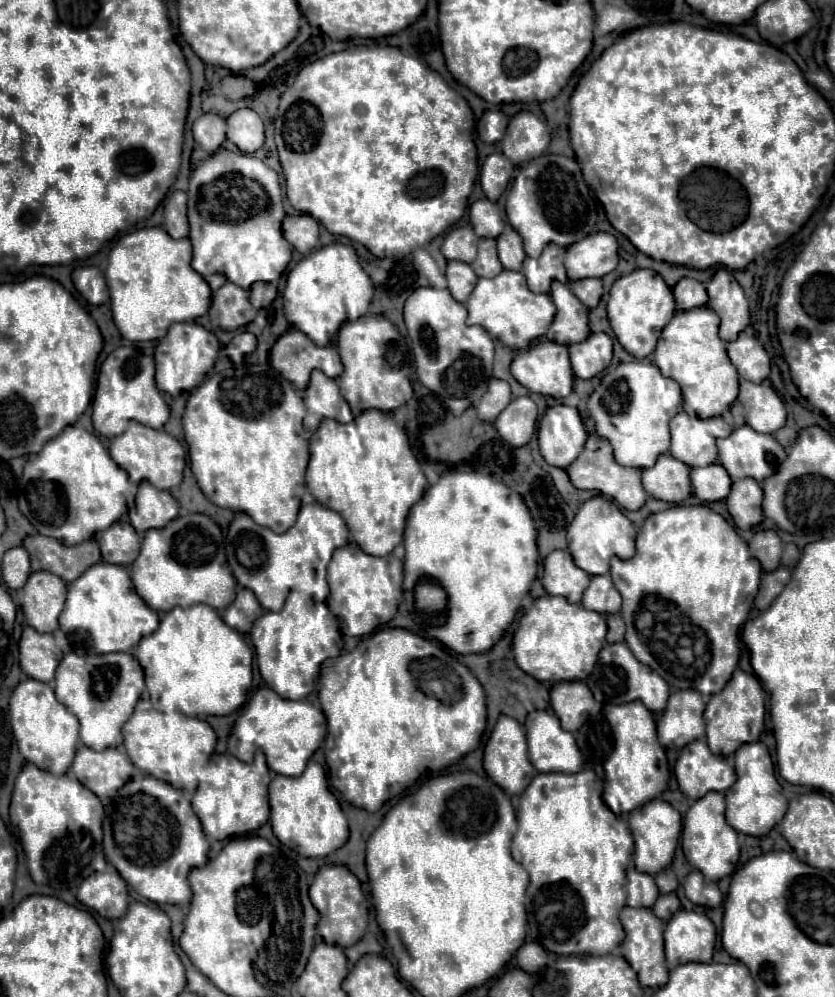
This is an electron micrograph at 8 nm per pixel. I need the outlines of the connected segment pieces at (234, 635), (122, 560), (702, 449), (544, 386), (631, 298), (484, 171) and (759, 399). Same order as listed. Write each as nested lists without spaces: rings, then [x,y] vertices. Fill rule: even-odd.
[[[207,604],[169,610],[157,632],[135,648],[145,670],[145,684],[153,708],[177,710],[185,716],[227,716],[247,698],[253,680],[253,652],[241,634],[229,628]]]
[[[115,522],[111,528],[102,532],[99,541],[103,562],[129,566],[137,558],[141,538],[129,522]]]
[[[679,412],[669,422],[671,428],[671,456],[687,466],[705,466],[717,462],[717,438],[729,436],[729,426],[721,416],[715,418],[691,418],[687,412]]]
[[[541,340],[539,344],[531,346],[529,350],[519,352],[511,364],[511,374],[517,378],[519,384],[529,388],[531,392],[537,392],[543,396],[553,396],[553,398],[569,396],[573,390],[573,380],[575,380],[567,346],[553,344],[549,340]]]
[[[633,270],[631,274],[617,278],[611,286],[607,314],[621,346],[641,360],[655,350],[661,330],[665,328],[665,324],[669,324],[669,320],[675,314],[673,292],[655,270]]]
[[[491,154],[481,168],[481,188],[485,196],[493,202],[505,192],[509,178],[513,172],[513,164],[503,154]]]
[[[741,380],[741,392],[731,406],[735,426],[749,424],[757,432],[775,432],[785,426],[785,406],[769,384]]]

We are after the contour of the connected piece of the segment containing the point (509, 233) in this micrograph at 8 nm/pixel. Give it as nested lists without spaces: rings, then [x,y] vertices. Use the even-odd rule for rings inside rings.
[[[507,224],[505,232],[497,238],[497,252],[503,268],[507,270],[521,270],[521,264],[525,260],[525,250],[521,236]]]

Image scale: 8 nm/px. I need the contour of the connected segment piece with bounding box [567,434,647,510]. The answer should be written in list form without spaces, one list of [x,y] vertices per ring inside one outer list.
[[[597,434],[589,436],[583,454],[567,468],[567,474],[569,474],[575,488],[579,488],[579,490],[599,490],[607,498],[613,498],[625,510],[639,510],[641,506],[645,506],[647,492],[643,490],[643,484],[641,484],[641,470],[619,466],[613,460],[611,444]]]

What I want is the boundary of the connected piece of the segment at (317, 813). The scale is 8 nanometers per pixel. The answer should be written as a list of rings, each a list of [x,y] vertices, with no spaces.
[[[309,762],[305,772],[297,778],[275,776],[269,784],[271,802],[271,826],[281,844],[295,850],[305,858],[321,858],[339,850],[349,838],[347,818],[339,806],[339,800],[327,784],[327,776],[321,764]]]

